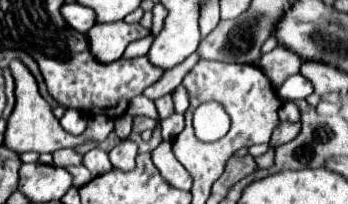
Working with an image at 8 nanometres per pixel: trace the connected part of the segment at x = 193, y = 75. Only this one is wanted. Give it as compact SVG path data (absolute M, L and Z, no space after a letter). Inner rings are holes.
M203 59L185 75L183 85L189 93L191 105L187 109L185 129L173 141L173 153L179 161L227 161L241 147L251 147L255 143L269 143L271 133L279 125L281 101L277 99L277 95L271 87L271 81L255 65L221 63L221 61L205 61ZM205 101L219 101L225 107L227 115L231 117L229 133L215 143L199 141L195 137L193 125L191 125L193 111Z

